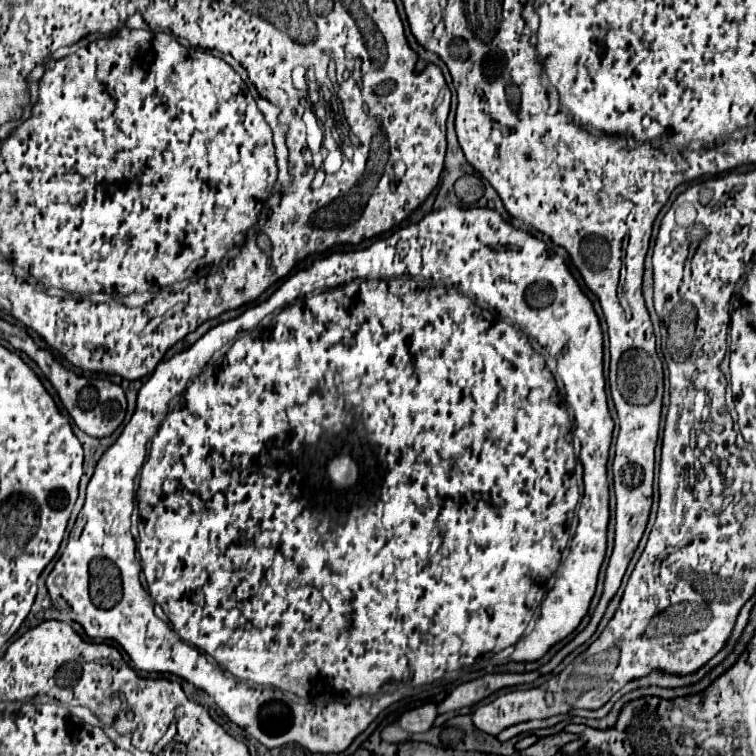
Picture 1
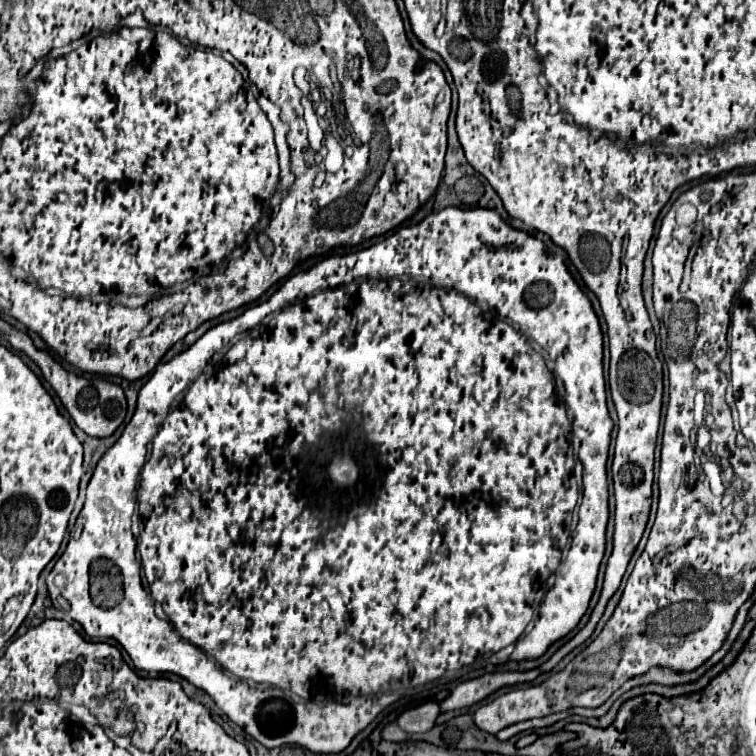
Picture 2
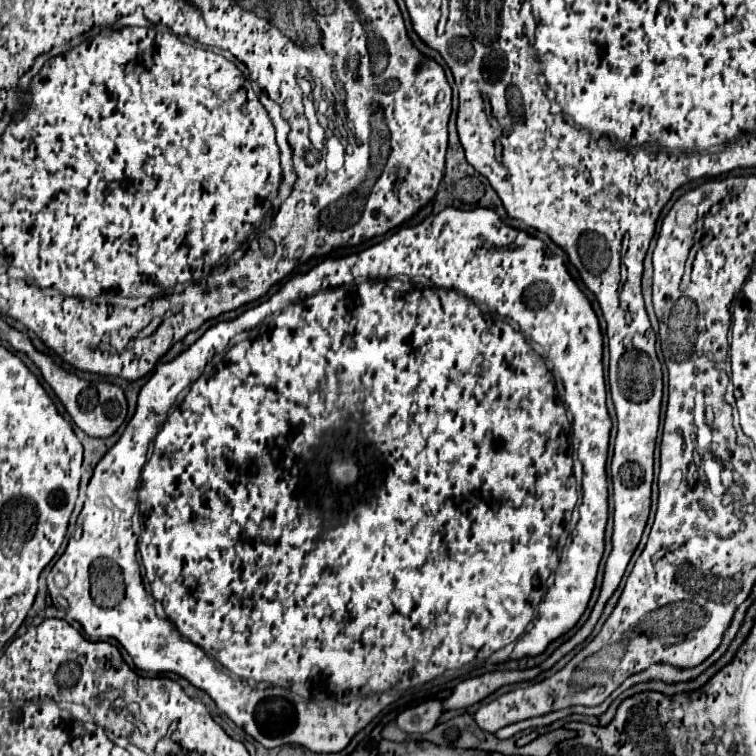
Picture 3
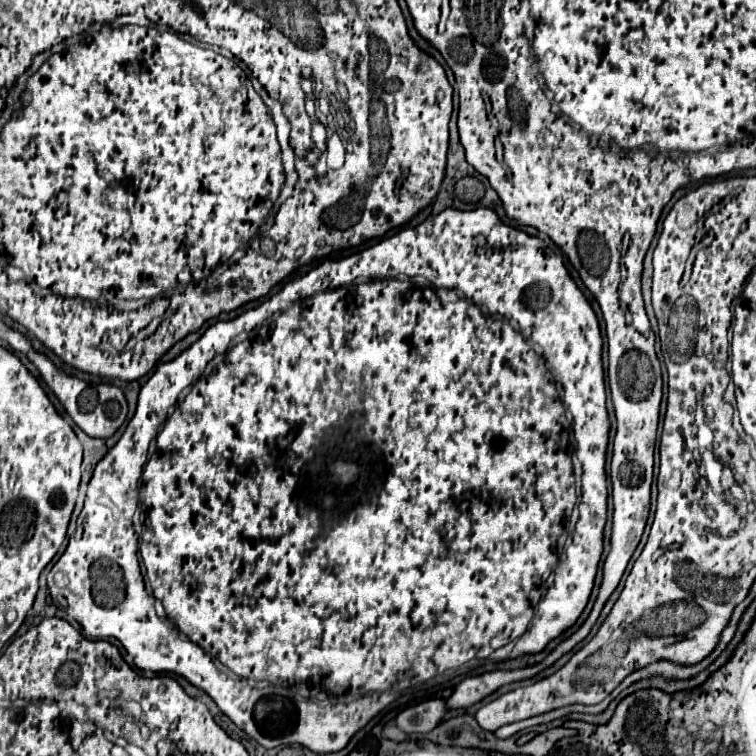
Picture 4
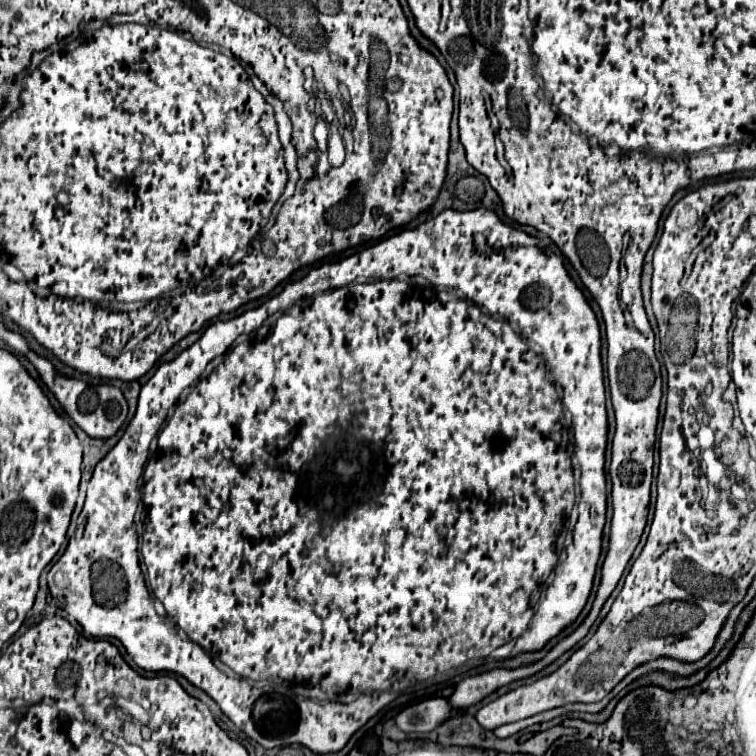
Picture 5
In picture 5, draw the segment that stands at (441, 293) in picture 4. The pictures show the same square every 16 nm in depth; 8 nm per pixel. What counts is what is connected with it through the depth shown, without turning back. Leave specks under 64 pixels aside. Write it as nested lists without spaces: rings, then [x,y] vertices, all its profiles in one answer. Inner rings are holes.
[[[476,208],[476,209],[474,209],[474,210],[470,210],[470,212],[458,212],[458,210],[444,210],[444,212],[440,212],[440,214],[438,214],[438,216],[434,216],[434,218],[430,218],[430,220],[426,220],[426,222],[424,222],[424,224],[420,224],[420,226],[418,226],[418,228],[412,228],[412,230],[402,230],[402,232],[398,232],[398,234],[394,234],[394,236],[388,236],[388,238],[384,238],[384,240],[380,240],[380,242],[378,242],[378,244],[374,244],[374,246],[370,246],[370,248],[366,248],[366,250],[362,250],[362,252],[356,252],[356,254],[352,254],[352,256],[346,256],[346,258],[342,258],[342,260],[336,260],[336,262],[326,262],[326,264],[322,264],[322,266],[318,266],[318,268],[312,268],[312,270],[310,270],[310,272],[308,272],[308,274],[306,274],[306,276],[304,276],[304,278],[300,278],[300,280],[296,280],[296,282],[290,282],[290,284],[288,284],[288,286],[286,286],[286,288],[284,288],[284,290],[282,290],[282,292],[280,292],[280,294],[278,294],[278,296],[274,296],[274,298],[270,298],[270,300],[268,300],[268,302],[264,302],[264,304],[262,304],[262,306],[259,306],[259,307],[257,307],[257,308],[255,308],[255,309],[252,309],[252,310],[248,310],[248,311],[246,311],[246,312],[245,312],[245,313],[243,313],[243,314],[241,314],[241,315],[239,315],[239,316],[237,316],[237,317],[235,317],[235,318],[233,318],[233,319],[231,319],[231,320],[229,320],[229,321],[220,321],[220,322],[216,322],[216,324],[212,324],[212,326],[208,326],[208,328],[206,328],[206,332],[204,332],[204,334],[202,334],[202,338],[200,338],[200,340],[198,340],[198,342],[194,342],[194,344],[192,344],[192,346],[190,346],[190,348],[186,348],[186,350],[184,350],[184,352],[182,352],[182,354],[180,354],[180,356],[178,356],[178,358],[174,358],[174,360],[172,360],[172,362],[166,362],[166,364],[162,364],[162,366],[160,366],[160,368],[158,368],[158,370],[156,370],[156,374],[154,374],[154,376],[152,376],[152,378],[150,378],[150,380],[148,380],[148,382],[146,382],[146,384],[144,384],[144,386],[142,386],[142,392],[140,392],[140,398],[138,398],[138,410],[136,410],[136,414],[134,414],[134,418],[132,418],[132,422],[130,422],[130,424],[128,424],[128,428],[126,428],[126,432],[124,432],[124,436],[122,436],[122,438],[120,438],[120,440],[118,440],[118,444],[116,444],[116,446],[114,446],[114,448],[112,448],[112,450],[110,450],[110,452],[108,452],[108,454],[106,454],[106,458],[102,458],[102,460],[100,460],[100,462],[98,462],[98,464],[96,464],[96,468],[94,468],[94,474],[92,474],[92,478],[91,478],[91,480],[90,480],[90,484],[88,484],[88,488],[87,488],[87,493],[86,493],[86,499],[85,499],[85,502],[84,502],[84,505],[83,505],[83,508],[82,508],[82,511],[81,511],[81,514],[80,514],[80,515],[79,515],[79,517],[78,517],[78,520],[77,520],[77,530],[76,530],[76,534],[75,534],[75,538],[70,538],[70,544],[68,544],[68,548],[66,548],[66,550],[64,550],[64,558],[62,558],[62,556],[60,556],[60,560],[58,560],[58,562],[56,562],[56,563],[55,563],[55,564],[54,564],[54,565],[53,565],[53,566],[52,566],[52,568],[51,568],[51,570],[50,570],[50,571],[49,571],[49,573],[48,573],[48,576],[47,576],[47,583],[48,583],[48,589],[49,589],[49,593],[50,593],[50,594],[52,594],[52,598],[54,598],[54,600],[56,600],[56,602],[58,602],[58,606],[60,606],[60,608],[62,608],[62,610],[66,610],[66,612],[68,612],[68,617],[71,617],[71,621],[70,621],[70,622],[71,622],[71,623],[73,623],[73,624],[76,624],[76,625],[80,625],[80,626],[81,626],[81,627],[82,627],[82,630],[78,630],[78,632],[79,632],[79,634],[82,634],[82,636],[84,636],[84,637],[85,637],[85,638],[88,638],[88,639],[91,639],[91,640],[99,640],[99,639],[107,639],[107,638],[118,638],[118,640],[120,640],[120,642],[122,642],[122,644],[124,644],[124,648],[126,648],[126,652],[128,652],[128,654],[130,654],[130,656],[132,656],[132,660],[134,660],[134,662],[136,662],[136,664],[138,664],[138,666],[140,666],[140,668],[144,668],[144,670],[145,670],[145,671],[150,671],[150,672],[160,672],[160,671],[165,671],[165,672],[166,672],[166,671],[170,671],[170,672],[175,672],[175,673],[176,673],[176,674],[180,674],[180,676],[184,676],[184,678],[186,678],[186,680],[188,680],[188,682],[192,682],[192,684],[194,684],[194,686],[198,686],[198,688],[202,688],[202,690],[203,690],[203,691],[204,691],[204,692],[206,692],[206,694],[208,694],[208,696],[210,696],[210,698],[212,698],[212,700],[214,700],[214,702],[216,702],[216,704],[218,704],[218,706],[220,706],[220,710],[222,710],[222,712],[224,712],[224,714],[226,714],[226,716],[228,716],[228,718],[230,718],[230,720],[232,720],[232,722],[234,722],[234,724],[236,724],[236,726],[238,726],[238,728],[240,728],[240,730],[244,730],[244,732],[246,732],[246,734],[248,734],[248,736],[250,736],[250,738],[252,738],[252,740],[256,740],[256,742],[258,742],[258,744],[260,744],[260,746],[264,746],[264,748],[274,748],[274,746],[284,746],[284,744],[302,744],[302,746],[306,746],[306,748],[310,748],[310,750],[312,750],[312,752],[316,752],[316,754],[328,754],[328,752],[338,752],[338,750],[342,750],[342,748],[344,748],[344,744],[346,744],[346,742],[348,742],[348,738],[350,738],[350,736],[352,736],[352,734],[354,734],[354,732],[356,732],[356,730],[358,730],[358,728],[360,728],[360,726],[364,726],[364,724],[366,724],[366,722],[368,722],[368,720],[370,720],[370,718],[372,718],[372,716],[374,716],[374,714],[376,714],[376,712],[380,712],[380,710],[382,710],[382,708],[384,708],[384,706],[386,706],[386,704],[388,704],[388,702],[392,702],[392,700],[394,700],[394,698],[396,698],[396,694],[400,694],[400,692],[384,692],[384,690],[390,690],[390,688],[392,688],[392,686],[394,686],[394,684],[396,684],[396,686],[404,686],[404,684],[416,684],[416,682],[422,682],[422,680],[426,680],[426,678],[432,678],[432,676],[436,676],[436,674],[442,674],[442,672],[446,672],[446,670],[448,670],[448,668],[454,668],[454,666],[460,666],[460,664],[464,664],[464,662],[466,662],[466,660],[470,660],[470,658],[474,658],[474,656],[480,656],[480,654],[482,654],[482,652],[484,652],[484,650],[488,650],[488,652],[490,652],[490,650],[494,650],[494,648],[498,648],[498,646],[502,646],[502,644],[506,644],[506,642],[508,642],[508,640],[512,640],[512,638],[518,638],[518,636],[520,636],[520,634],[522,634],[522,632],[524,632],[524,630],[526,630],[526,628],[528,628],[528,622],[530,622],[530,618],[532,618],[532,614],[534,614],[534,608],[536,608],[536,602],[538,602],[538,596],[540,596],[540,592],[542,592],[542,586],[544,586],[544,582],[546,582],[546,578],[548,578],[548,574],[550,574],[550,572],[552,572],[552,568],[554,568],[554,566],[556,566],[556,562],[558,562],[558,556],[560,556],[560,552],[562,552],[562,548],[564,548],[564,536],[560,536],[560,532],[562,532],[562,524],[564,524],[564,520],[566,520],[566,518],[568,518],[568,516],[570,516],[570,510],[572,510],[572,506],[574,506],[574,498],[576,498],[576,496],[574,496],[574,476],[572,476],[572,462],[570,462],[570,454],[568,454],[568,446],[570,446],[570,442],[568,442],[568,424],[566,424],[566,422],[564,422],[564,410],[562,410],[562,404],[563,404],[563,407],[564,407],[564,409],[565,409],[565,410],[566,410],[566,411],[568,411],[568,412],[570,412],[570,416],[572,416],[572,426],[570,426],[570,430],[572,430],[572,434],[573,434],[573,437],[574,437],[574,447],[573,447],[573,448],[574,448],[574,451],[573,451],[573,454],[574,454],[574,456],[576,456],[576,459],[577,459],[577,460],[578,460],[578,462],[579,462],[579,464],[580,464],[580,470],[582,470],[582,476],[580,476],[580,490],[579,490],[579,495],[580,495],[580,496],[579,496],[579,504],[578,504],[578,511],[579,511],[579,517],[578,517],[578,520],[577,520],[577,522],[576,522],[576,524],[575,524],[575,527],[574,527],[574,530],[573,530],[573,534],[572,534],[572,546],[568,546],[568,558],[566,558],[566,562],[562,562],[562,564],[558,564],[558,566],[556,566],[556,578],[554,578],[554,580],[552,580],[552,584],[550,584],[550,586],[548,586],[548,588],[550,588],[550,594],[546,594],[546,600],[544,600],[544,602],[542,602],[542,603],[541,603],[541,604],[540,604],[540,605],[539,605],[539,607],[538,607],[538,609],[537,609],[537,610],[536,610],[536,613],[535,613],[535,614],[534,614],[534,616],[533,616],[533,619],[532,619],[532,622],[531,622],[531,624],[530,624],[530,628],[528,628],[528,630],[526,630],[526,632],[524,632],[524,634],[522,634],[522,636],[520,636],[520,638],[518,638],[518,640],[516,640],[516,646],[514,646],[514,656],[516,656],[516,654],[520,654],[520,652],[528,652],[528,650],[540,650],[540,648],[542,648],[542,646],[544,646],[544,644],[546,644],[546,642],[548,642],[548,640],[550,640],[550,638],[554,638],[554,636],[556,636],[556,634],[558,634],[558,632],[560,632],[560,630],[564,630],[564,628],[566,628],[566,626],[568,626],[568,624],[572,624],[572,622],[574,622],[574,620],[576,620],[576,618],[578,618],[578,614],[580,614],[580,610],[582,610],[582,608],[584,608],[584,604],[586,604],[586,600],[588,600],[588,594],[590,594],[590,590],[592,590],[592,580],[594,580],[594,572],[596,572],[596,562],[598,562],[598,556],[600,556],[600,544],[602,544],[602,528],[604,528],[604,522],[606,522],[606,476],[604,476],[604,452],[606,452],[606,440],[608,440],[608,438],[606,438],[606,436],[608,436],[608,418],[607,418],[607,412],[606,412],[606,408],[604,408],[604,400],[606,400],[606,396],[604,396],[604,374],[603,374],[603,372],[604,372],[604,369],[603,369],[603,365],[602,365],[602,360],[601,360],[601,354],[600,354],[600,330],[598,330],[598,320],[596,320],[596,314],[594,314],[594,310],[592,310],[592,308],[590,308],[590,304],[588,304],[588,302],[586,302],[586,298],[584,298],[584,294],[582,294],[582,290],[580,290],[580,288],[578,288],[578,286],[576,286],[576,284],[574,284],[574,282],[572,282],[572,280],[570,280],[570,276],[568,276],[568,272],[566,272],[566,268],[564,268],[564,262],[562,262],[562,258],[560,258],[560,256],[556,256],[556,254],[546,254],[546,252],[544,252],[544,250],[542,250],[542,248],[540,248],[540,242],[538,242],[538,238],[534,238],[534,236],[528,236],[528,234],[526,234],[526,232],[520,232],[520,230],[516,230],[516,228],[510,228],[510,226],[508,226],[508,224],[502,224],[502,220],[500,220],[500,218],[498,218],[498,216],[496,216],[496,214],[494,214],[494,212],[492,212],[492,210],[482,210],[482,208]],[[346,258],[348,258],[348,260],[346,260]],[[402,274],[404,274],[404,276],[402,276]],[[380,280],[383,280],[383,281],[380,281]],[[387,280],[394,280],[394,281],[387,281]],[[428,282],[430,282],[430,284],[428,284]],[[436,288],[452,288],[452,290],[436,290]],[[398,290],[400,290],[400,292],[398,292]],[[456,292],[460,292],[460,294],[456,294]],[[330,294],[332,294],[332,296],[330,296]],[[462,296],[464,296],[464,298],[466,298],[466,300],[464,300],[464,298],[462,298]],[[472,302],[474,302],[474,304],[472,304]],[[476,304],[480,304],[480,306],[476,306]],[[484,310],[486,310],[486,312],[484,312]],[[488,314],[490,314],[490,316],[488,316]],[[494,316],[500,316],[500,320],[498,320],[498,318],[494,318]],[[504,320],[506,320],[506,322],[510,322],[510,324],[504,324]],[[512,324],[514,324],[514,326],[518,326],[518,330],[520,330],[520,332],[516,332],[516,328],[512,328]],[[244,334],[246,334],[246,336],[250,336],[250,338],[248,338],[248,340],[244,340],[244,342],[240,342],[240,344],[236,344],[236,346],[234,346],[234,348],[232,348],[232,350],[230,350],[230,346],[232,346],[232,344],[234,344],[234,342],[232,342],[232,340],[236,340],[236,338],[238,338],[238,336],[244,336]],[[520,334],[522,334],[522,336],[520,336]],[[524,338],[526,338],[526,340],[524,340]],[[226,350],[228,350],[228,352],[226,352]],[[222,354],[224,354],[224,356],[222,356]],[[316,354],[326,354],[326,356],[320,356],[320,358],[316,358]],[[216,356],[222,356],[222,358],[220,358],[220,362],[218,362],[218,364],[216,364],[216,362],[214,362],[214,364],[212,364],[212,368],[210,368],[210,370],[208,370],[208,372],[206,372],[206,374],[204,374],[204,376],[202,376],[202,378],[200,378],[200,372],[204,372],[204,368],[206,368],[206,364],[208,364],[208,362],[210,362],[210,360],[214,360],[214,358],[216,358]],[[540,356],[541,356],[541,357],[542,357],[542,358],[544,358],[544,360],[540,360]],[[544,362],[546,362],[546,364],[548,364],[548,366],[550,366],[550,374],[552,374],[552,378],[554,378],[554,380],[556,380],[556,382],[558,382],[558,384],[560,384],[560,386],[562,386],[562,390],[563,390],[563,398],[562,398],[562,400],[561,400],[561,401],[562,401],[562,404],[560,404],[560,400],[558,400],[558,396],[556,396],[556,390],[554,390],[554,384],[552,384],[552,378],[550,378],[550,374],[548,374],[548,372],[546,372],[546,364],[544,364]],[[196,380],[200,380],[200,382],[198,382],[198,384],[196,384]],[[192,384],[196,384],[196,388],[194,388],[194,390],[192,390],[192,394],[190,394],[190,396],[188,396],[188,398],[186,398],[186,402],[182,402],[182,404],[178,404],[178,406],[176,406],[176,410],[174,410],[174,414],[172,414],[172,418],[170,418],[170,420],[168,420],[168,422],[166,422],[166,426],[164,426],[164,423],[165,423],[165,421],[166,421],[166,420],[167,420],[167,417],[168,417],[168,410],[170,410],[170,408],[172,408],[172,406],[174,406],[174,404],[176,404],[176,400],[178,400],[178,398],[180,398],[180,394],[182,394],[182,392],[184,392],[184,388],[188,388],[188,386],[192,386]],[[204,416],[206,416],[206,418],[204,418]],[[522,416],[524,416],[524,418],[522,418]],[[518,422],[520,422],[520,424],[518,424]],[[472,424],[474,424],[474,426],[472,426]],[[162,426],[164,426],[164,428],[162,428]],[[160,428],[162,428],[162,432],[160,432]],[[156,432],[160,432],[160,436],[158,436],[158,452],[156,452],[156,454],[154,454],[154,456],[152,456],[152,458],[150,458],[150,460],[148,460],[148,444],[150,444],[150,442],[152,442],[152,436],[156,436]],[[528,436],[530,436],[530,444],[528,444]],[[506,443],[507,443],[507,444],[506,444]],[[493,444],[506,444],[506,445],[505,445],[505,447],[504,447],[504,448],[503,448],[503,450],[500,450],[500,451],[498,451],[498,450],[497,450],[497,448],[496,448],[496,447],[494,447],[494,446],[493,446]],[[146,460],[148,460],[148,464],[146,464]],[[144,464],[146,464],[146,468],[144,468]],[[192,464],[194,464],[194,466],[192,466]],[[143,472],[144,472],[144,488],[142,488],[142,500],[144,500],[144,504],[146,504],[146,513],[144,513],[144,512],[145,512],[145,507],[144,507],[144,504],[143,504],[143,503],[142,503],[142,501],[140,501],[140,488],[139,488],[139,487],[140,487],[140,484],[141,484],[141,483],[140,483],[140,482],[141,482],[141,481],[140,481],[140,480],[141,480],[141,477],[142,477],[142,474],[143,474]],[[498,472],[500,472],[500,474],[498,474]],[[300,506],[304,506],[304,508],[300,508]],[[134,514],[135,514],[135,516],[134,516]],[[145,516],[146,516],[146,520],[144,520],[144,519],[145,519]],[[143,520],[144,520],[144,521],[143,521]],[[134,521],[135,521],[135,524],[134,524]],[[86,524],[88,524],[88,528],[85,528],[85,526],[86,526]],[[143,531],[144,531],[144,534],[142,534],[142,533],[143,533]],[[88,532],[90,532],[90,534],[88,534]],[[138,535],[139,535],[139,536],[141,536],[141,535],[142,535],[142,555],[141,555],[141,553],[139,553],[139,549],[138,549],[138,546],[139,546],[139,545],[138,545]],[[498,542],[500,542],[500,546],[498,546]],[[494,544],[496,544],[496,546],[494,546]],[[508,546],[510,546],[510,548],[508,548]],[[498,550],[500,550],[500,552],[498,552]],[[142,556],[144,556],[144,562],[143,562],[143,558],[142,558]],[[204,556],[206,556],[206,558],[204,558]],[[216,556],[218,556],[218,558],[216,558]],[[490,558],[492,558],[492,560],[496,560],[496,564],[494,564],[494,568],[486,568],[486,566],[492,566],[492,564],[488,564],[488,560],[490,560]],[[139,559],[140,559],[140,561],[139,561]],[[145,564],[146,564],[146,565],[145,565]],[[140,567],[141,567],[141,568],[140,568]],[[147,568],[148,568],[148,581],[147,581]],[[142,573],[143,573],[143,575],[144,575],[144,576],[145,576],[145,581],[146,581],[146,582],[144,582],[144,576],[142,576]],[[148,582],[150,582],[150,588],[152,588],[152,592],[154,592],[154,596],[156,596],[156,598],[158,598],[158,599],[156,599],[156,598],[155,598],[155,599],[154,599],[154,598],[150,598],[150,592],[148,592],[148,587],[149,587],[149,583],[148,583]],[[146,583],[147,583],[147,584],[148,584],[148,586],[146,586]],[[78,584],[84,584],[84,586],[80,586],[80,588],[78,588]],[[62,596],[64,596],[64,598],[62,598]],[[126,598],[128,598],[128,604],[124,604],[124,602],[126,602]],[[160,600],[162,600],[162,602],[161,602],[161,601],[160,601]],[[163,604],[164,604],[164,606],[163,606]],[[154,606],[155,606],[155,610],[154,610]],[[116,608],[118,608],[118,612],[114,612],[114,610],[116,610]],[[165,608],[166,608],[166,611],[165,611]],[[156,612],[157,612],[157,614],[156,614]],[[166,614],[168,614],[168,618],[170,618],[170,620],[172,620],[172,622],[174,622],[174,624],[172,624],[172,622],[170,622],[170,620],[168,620],[168,618],[162,618],[162,616],[166,616]],[[158,615],[160,615],[160,616],[158,616]],[[104,624],[106,624],[106,628],[104,628]],[[178,626],[180,626],[180,628],[182,628],[182,630],[184,630],[184,632],[186,632],[186,634],[188,634],[188,638],[190,638],[190,640],[192,640],[192,642],[190,642],[190,640],[188,640],[188,638],[180,638],[180,634],[178,634]],[[102,628],[104,628],[104,632],[102,632]],[[194,642],[196,642],[196,644],[200,644],[200,646],[202,646],[202,648],[204,648],[204,650],[206,650],[206,652],[208,652],[208,654],[210,654],[210,656],[208,656],[208,654],[206,654],[206,652],[204,652],[204,650],[202,650],[202,648],[200,648],[200,646],[196,646],[196,644],[194,644]],[[182,656],[184,656],[184,658],[182,658]],[[212,658],[218,658],[218,660],[220,660],[220,662],[224,662],[224,664],[226,664],[226,666],[230,666],[230,668],[232,668],[232,670],[234,670],[234,672],[236,672],[236,674],[240,674],[240,678],[236,678],[236,676],[232,676],[232,678],[230,678],[230,676],[228,676],[228,674],[226,674],[226,672],[220,672],[220,670],[218,670],[218,668],[216,668],[216,664],[214,664],[214,660],[212,660]],[[200,674],[202,674],[202,676],[200,676]],[[250,680],[256,680],[256,682],[260,682],[260,680],[270,680],[270,682],[274,682],[274,684],[284,684],[284,686],[290,686],[290,688],[292,688],[292,690],[294,690],[294,692],[260,692],[260,690],[258,690],[258,686],[254,686],[254,692],[252,692],[252,690],[250,690]],[[366,690],[380,690],[380,692],[374,692],[374,694],[364,694],[364,692],[366,692]],[[240,692],[242,692],[242,708],[240,708],[240,704],[238,704],[238,694],[240,694]],[[312,692],[354,692],[354,694],[358,694],[358,696],[356,696],[356,698],[354,698],[354,700],[352,700],[352,702],[342,702],[342,700],[328,700],[328,698],[326,698],[326,696],[324,696],[324,698],[318,698],[318,696],[314,696],[314,694],[312,694]],[[248,704],[250,704],[250,706],[252,706],[252,708],[250,708],[250,716],[246,716],[246,724],[244,724],[244,710],[248,710]]]

